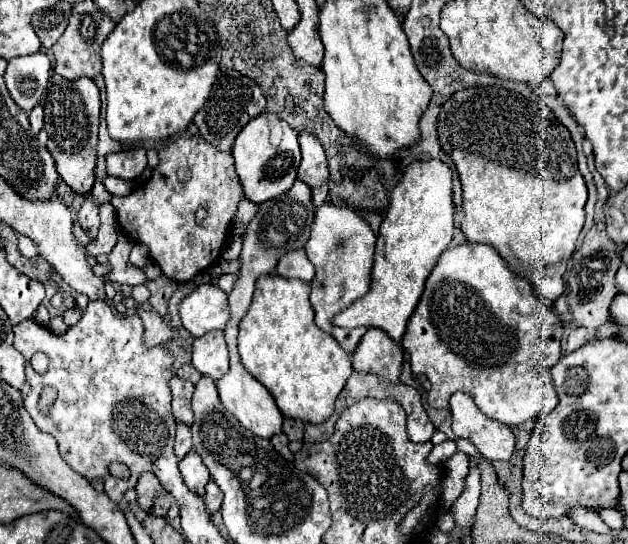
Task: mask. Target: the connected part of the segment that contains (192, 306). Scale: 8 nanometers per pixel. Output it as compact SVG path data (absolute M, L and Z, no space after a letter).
M201 284L179 304L183 326L197 338L209 330L223 330L227 312L227 294L215 284Z

